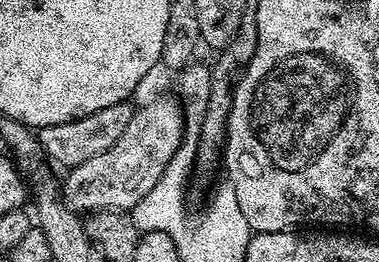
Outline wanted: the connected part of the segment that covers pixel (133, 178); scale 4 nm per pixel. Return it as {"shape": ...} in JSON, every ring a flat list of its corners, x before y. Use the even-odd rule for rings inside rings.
{"shape":[[161,95,146,107,138,106,131,125,127,125,123,137,119,137,107,153,98,153,91,161,83,161,83,165,66,174,69,176,63,179,63,198,70,209,78,213,131,209,155,189,155,181,163,177,163,169,167,169,171,157,175,157,185,134,183,111,174,99]]}

